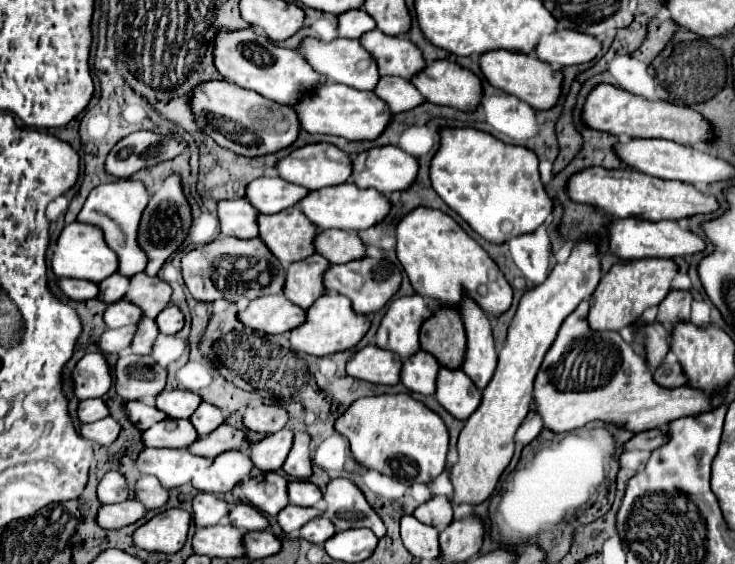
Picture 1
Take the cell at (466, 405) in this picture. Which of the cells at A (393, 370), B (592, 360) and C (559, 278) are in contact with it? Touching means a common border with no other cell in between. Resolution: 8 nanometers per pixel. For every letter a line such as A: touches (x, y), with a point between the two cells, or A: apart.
A: apart
B: apart
C: touches (478, 405)

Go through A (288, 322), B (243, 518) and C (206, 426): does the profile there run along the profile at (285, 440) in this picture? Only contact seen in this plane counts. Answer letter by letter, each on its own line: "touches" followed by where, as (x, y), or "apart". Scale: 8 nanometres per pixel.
A: apart
B: apart
C: apart

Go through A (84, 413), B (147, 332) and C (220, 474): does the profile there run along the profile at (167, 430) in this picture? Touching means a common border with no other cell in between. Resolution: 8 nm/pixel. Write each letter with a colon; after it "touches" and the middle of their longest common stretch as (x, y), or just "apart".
A: apart
B: apart
C: apart

